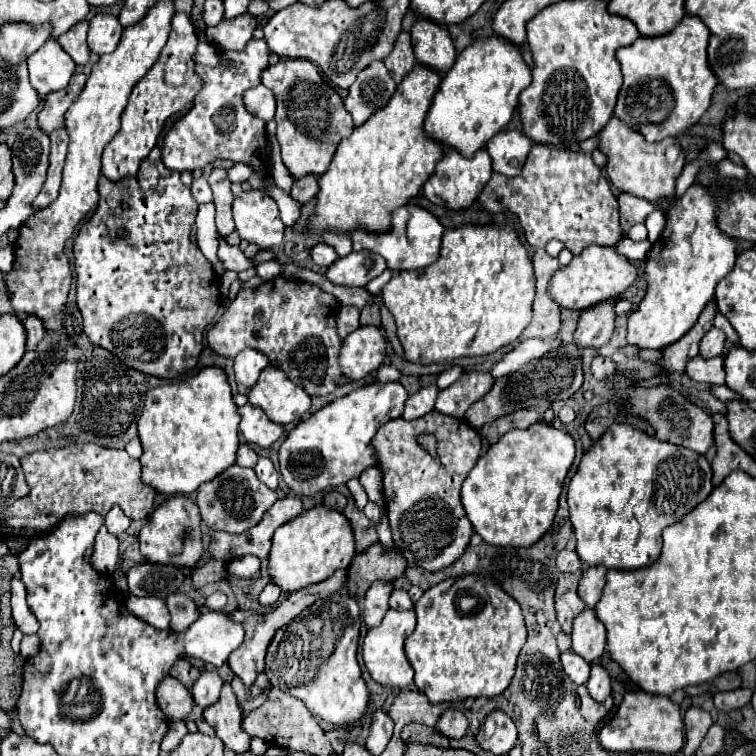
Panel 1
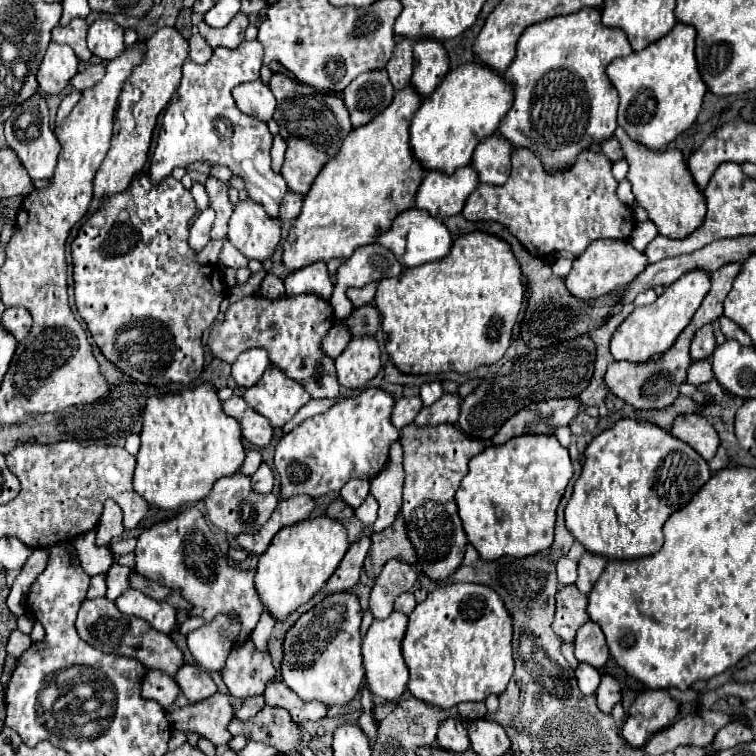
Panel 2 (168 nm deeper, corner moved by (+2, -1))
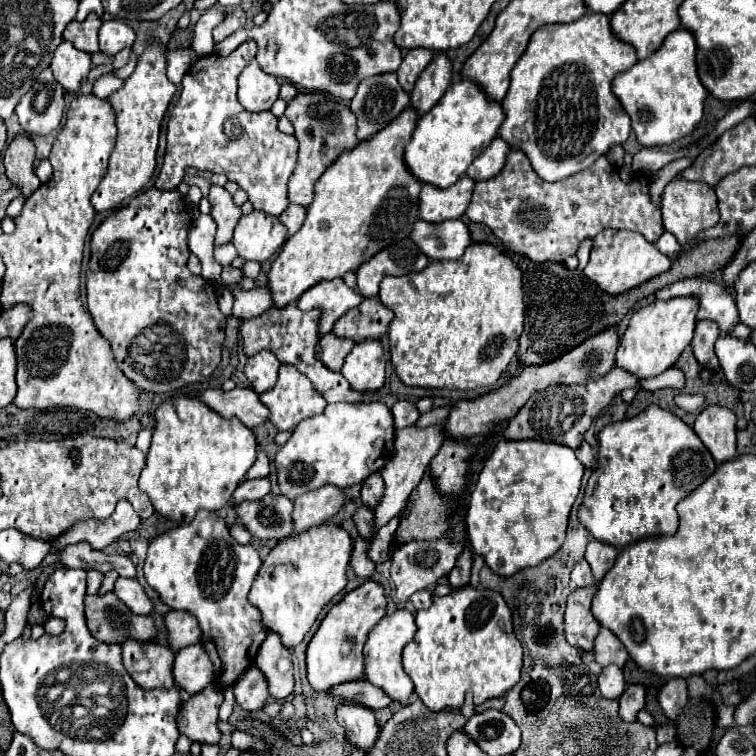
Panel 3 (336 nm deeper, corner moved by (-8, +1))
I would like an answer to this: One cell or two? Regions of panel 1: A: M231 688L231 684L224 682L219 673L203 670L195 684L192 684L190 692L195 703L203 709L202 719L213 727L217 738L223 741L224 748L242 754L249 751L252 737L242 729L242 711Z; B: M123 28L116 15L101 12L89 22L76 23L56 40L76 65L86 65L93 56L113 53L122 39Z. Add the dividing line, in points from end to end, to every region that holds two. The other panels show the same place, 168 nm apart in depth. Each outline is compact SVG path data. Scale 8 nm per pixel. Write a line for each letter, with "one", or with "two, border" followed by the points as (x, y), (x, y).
A: two, border (223, 681), (218, 699), (211, 706), (207, 706), (203, 710)
B: two, border (88, 22), (86, 40), (88, 48), (93, 55)

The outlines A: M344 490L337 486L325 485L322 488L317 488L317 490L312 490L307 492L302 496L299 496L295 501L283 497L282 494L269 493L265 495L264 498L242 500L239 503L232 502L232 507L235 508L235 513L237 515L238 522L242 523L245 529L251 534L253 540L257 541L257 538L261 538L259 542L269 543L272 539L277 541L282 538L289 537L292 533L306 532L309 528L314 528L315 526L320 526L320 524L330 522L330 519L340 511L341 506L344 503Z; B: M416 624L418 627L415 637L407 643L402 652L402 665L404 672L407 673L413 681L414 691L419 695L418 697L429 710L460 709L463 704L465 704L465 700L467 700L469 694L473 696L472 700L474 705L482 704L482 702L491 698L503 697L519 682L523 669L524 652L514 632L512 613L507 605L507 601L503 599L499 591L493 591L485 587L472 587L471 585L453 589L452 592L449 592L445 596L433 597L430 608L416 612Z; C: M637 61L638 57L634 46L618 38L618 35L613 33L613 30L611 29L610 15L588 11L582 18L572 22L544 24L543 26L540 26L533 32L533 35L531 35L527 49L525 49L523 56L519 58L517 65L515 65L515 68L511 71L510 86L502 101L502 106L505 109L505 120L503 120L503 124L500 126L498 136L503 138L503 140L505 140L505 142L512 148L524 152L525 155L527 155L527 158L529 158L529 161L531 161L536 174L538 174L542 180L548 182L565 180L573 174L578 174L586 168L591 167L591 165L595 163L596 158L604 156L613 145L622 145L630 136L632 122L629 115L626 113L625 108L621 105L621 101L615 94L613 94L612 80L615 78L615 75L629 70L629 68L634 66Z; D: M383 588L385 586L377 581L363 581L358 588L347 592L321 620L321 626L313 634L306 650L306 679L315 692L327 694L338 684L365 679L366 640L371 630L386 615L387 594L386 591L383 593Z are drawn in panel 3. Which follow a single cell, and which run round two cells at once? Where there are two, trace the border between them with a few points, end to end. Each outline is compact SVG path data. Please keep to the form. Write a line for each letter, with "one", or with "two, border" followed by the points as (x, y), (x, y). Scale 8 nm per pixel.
A: two, border (292, 501), (291, 517), (292, 532)
B: one
C: one
D: one

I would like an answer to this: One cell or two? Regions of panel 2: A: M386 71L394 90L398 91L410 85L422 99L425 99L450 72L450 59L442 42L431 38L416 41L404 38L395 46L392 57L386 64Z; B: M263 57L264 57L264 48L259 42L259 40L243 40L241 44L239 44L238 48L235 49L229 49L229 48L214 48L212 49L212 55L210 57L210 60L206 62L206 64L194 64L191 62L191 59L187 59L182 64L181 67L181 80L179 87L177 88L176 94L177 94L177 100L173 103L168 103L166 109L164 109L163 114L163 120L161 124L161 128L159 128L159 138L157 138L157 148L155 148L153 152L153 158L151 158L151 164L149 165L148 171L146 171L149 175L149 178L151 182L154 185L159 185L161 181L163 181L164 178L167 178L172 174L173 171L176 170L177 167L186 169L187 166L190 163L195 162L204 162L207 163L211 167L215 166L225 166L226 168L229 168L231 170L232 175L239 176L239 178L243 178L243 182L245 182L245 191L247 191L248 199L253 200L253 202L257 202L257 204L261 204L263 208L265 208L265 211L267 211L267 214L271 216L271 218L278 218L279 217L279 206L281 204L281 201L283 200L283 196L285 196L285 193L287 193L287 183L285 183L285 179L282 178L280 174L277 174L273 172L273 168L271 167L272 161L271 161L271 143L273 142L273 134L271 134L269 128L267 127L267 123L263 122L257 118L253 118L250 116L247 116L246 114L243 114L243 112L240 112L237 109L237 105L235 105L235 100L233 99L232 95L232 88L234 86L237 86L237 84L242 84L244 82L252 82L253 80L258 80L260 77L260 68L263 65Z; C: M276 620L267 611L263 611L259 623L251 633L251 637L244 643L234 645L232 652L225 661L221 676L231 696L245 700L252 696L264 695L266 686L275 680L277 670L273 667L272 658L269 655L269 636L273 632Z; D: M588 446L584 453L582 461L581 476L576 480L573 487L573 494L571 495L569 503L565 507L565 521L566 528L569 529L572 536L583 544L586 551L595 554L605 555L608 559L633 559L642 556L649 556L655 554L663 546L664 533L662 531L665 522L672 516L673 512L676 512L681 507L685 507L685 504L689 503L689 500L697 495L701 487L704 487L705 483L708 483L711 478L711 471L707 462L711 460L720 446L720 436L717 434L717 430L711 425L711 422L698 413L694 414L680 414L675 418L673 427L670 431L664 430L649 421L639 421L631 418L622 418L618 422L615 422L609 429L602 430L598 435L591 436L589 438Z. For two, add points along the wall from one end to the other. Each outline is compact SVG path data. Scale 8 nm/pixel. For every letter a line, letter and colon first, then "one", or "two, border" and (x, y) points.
A: two, border (414, 41), (412, 46), (413, 68), (409, 80), (410, 84)
B: one
C: two, border (250, 637), (254, 647), (268, 655)
D: two, border (670, 430), (674, 435), (688, 443), (707, 461)

